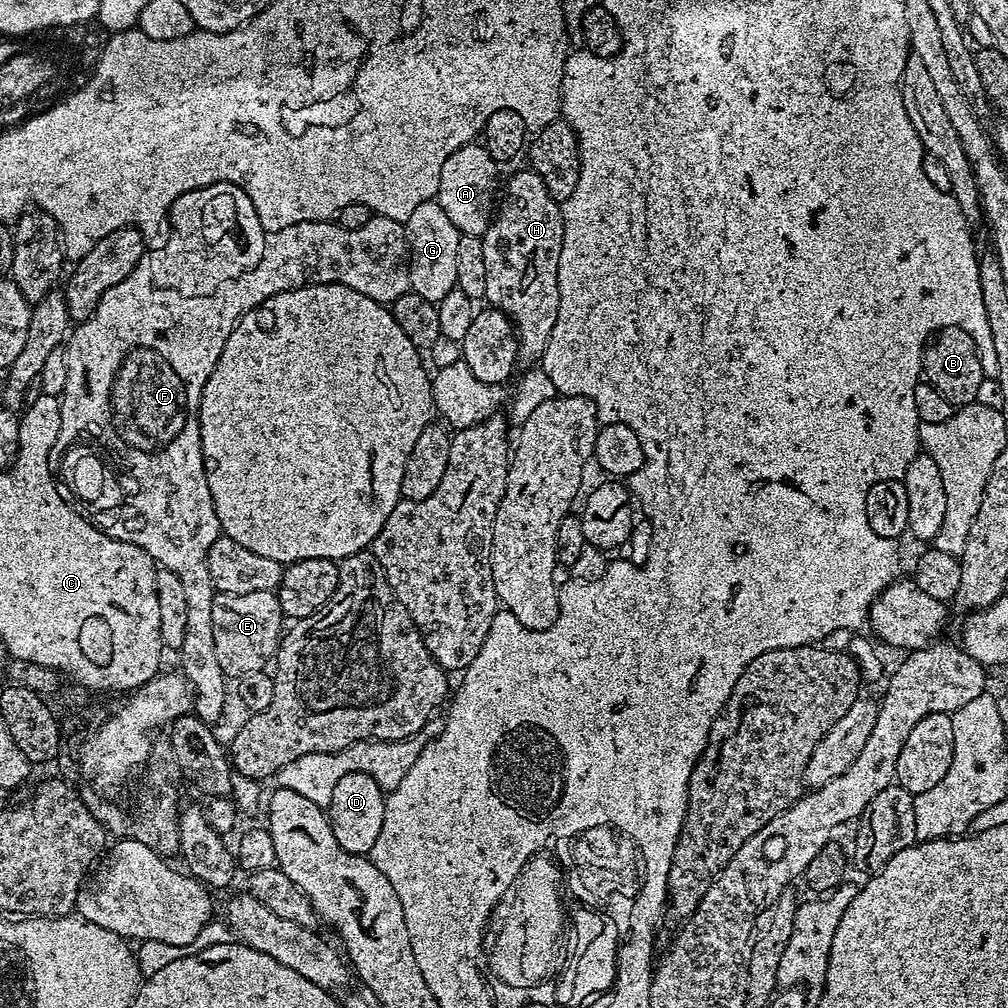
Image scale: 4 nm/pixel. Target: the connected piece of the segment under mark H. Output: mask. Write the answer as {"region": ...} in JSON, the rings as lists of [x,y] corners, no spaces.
{"region":[[[531,170],[525,172],[516,172],[508,180],[508,185],[503,185],[502,196],[504,192],[504,201],[499,201],[498,207],[495,209],[491,224],[484,231],[482,237],[482,254],[486,257],[486,294],[484,300],[491,307],[496,308],[499,312],[508,315],[508,319],[512,321],[516,328],[516,341],[520,347],[519,363],[524,366],[532,366],[537,362],[543,361],[544,351],[546,350],[546,342],[550,342],[550,333],[554,331],[554,322],[558,322],[558,258],[562,254],[562,234],[564,233],[564,219],[560,213],[561,205],[552,197],[550,190],[546,190],[546,182],[542,182],[542,178],[538,178],[538,174]]]}

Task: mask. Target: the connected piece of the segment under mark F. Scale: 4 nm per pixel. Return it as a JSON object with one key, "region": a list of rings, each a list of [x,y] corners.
{"region":[[[207,184],[202,186],[198,190],[190,190],[186,194],[182,194],[174,203],[172,204],[171,210],[168,212],[168,222],[170,225],[170,231],[168,233],[168,241],[166,246],[161,248],[154,248],[148,251],[145,251],[144,257],[140,260],[140,267],[134,269],[130,274],[130,278],[126,278],[122,282],[118,282],[118,286],[110,286],[110,290],[106,290],[106,294],[102,294],[102,298],[98,302],[98,310],[94,310],[94,314],[90,314],[90,318],[83,322],[77,323],[75,327],[71,329],[70,335],[66,340],[66,386],[64,387],[63,396],[59,397],[60,402],[60,418],[61,421],[68,422],[72,420],[70,428],[72,432],[77,432],[77,430],[88,430],[86,436],[100,436],[100,440],[106,440],[102,442],[102,450],[100,452],[120,452],[120,454],[103,454],[104,456],[120,456],[120,460],[124,460],[122,464],[128,464],[128,468],[132,472],[128,472],[126,476],[129,478],[128,482],[128,491],[132,493],[132,501],[129,501],[129,504],[132,508],[128,508],[128,512],[91,512],[88,515],[88,519],[92,521],[96,527],[102,529],[107,536],[113,536],[118,538],[122,542],[130,542],[134,546],[138,546],[142,550],[146,550],[150,555],[152,555],[153,560],[156,561],[157,565],[166,570],[170,570],[174,574],[178,574],[179,580],[182,582],[182,586],[186,593],[186,638],[182,641],[182,646],[178,649],[178,656],[180,656],[179,667],[182,669],[182,674],[187,677],[192,683],[192,692],[196,695],[196,702],[194,705],[195,715],[199,716],[200,719],[207,722],[207,724],[215,725],[217,723],[216,719],[224,712],[224,703],[228,700],[228,688],[224,683],[226,683],[226,677],[222,666],[218,663],[218,650],[214,646],[214,598],[218,595],[214,582],[210,578],[210,566],[208,565],[208,555],[210,554],[210,546],[214,546],[214,542],[219,536],[221,536],[220,523],[218,522],[218,514],[216,513],[216,507],[214,506],[214,498],[210,494],[210,486],[206,482],[206,470],[204,469],[204,455],[202,454],[202,438],[200,437],[200,403],[202,402],[202,390],[206,386],[206,378],[210,378],[210,374],[214,370],[214,366],[218,362],[218,358],[222,354],[222,346],[226,346],[227,338],[230,338],[230,334],[233,333],[234,326],[237,325],[237,322],[240,320],[241,316],[246,315],[251,308],[257,308],[259,304],[266,298],[270,298],[274,294],[282,294],[283,292],[291,292],[294,288],[305,288],[311,284],[341,284],[346,286],[350,290],[358,290],[358,294],[366,294],[366,298],[374,298],[374,302],[383,304],[385,306],[391,305],[392,301],[396,300],[402,294],[406,294],[410,290],[410,270],[408,269],[408,234],[405,228],[405,225],[399,220],[394,218],[386,218],[385,216],[378,216],[373,214],[370,218],[370,222],[366,222],[366,226],[358,226],[358,230],[349,230],[348,228],[343,228],[339,222],[329,222],[326,220],[315,220],[314,222],[298,222],[294,226],[286,226],[282,230],[277,232],[267,232],[262,226],[262,222],[258,222],[258,210],[254,210],[254,202],[249,198],[246,193],[240,189],[237,184]]]}

